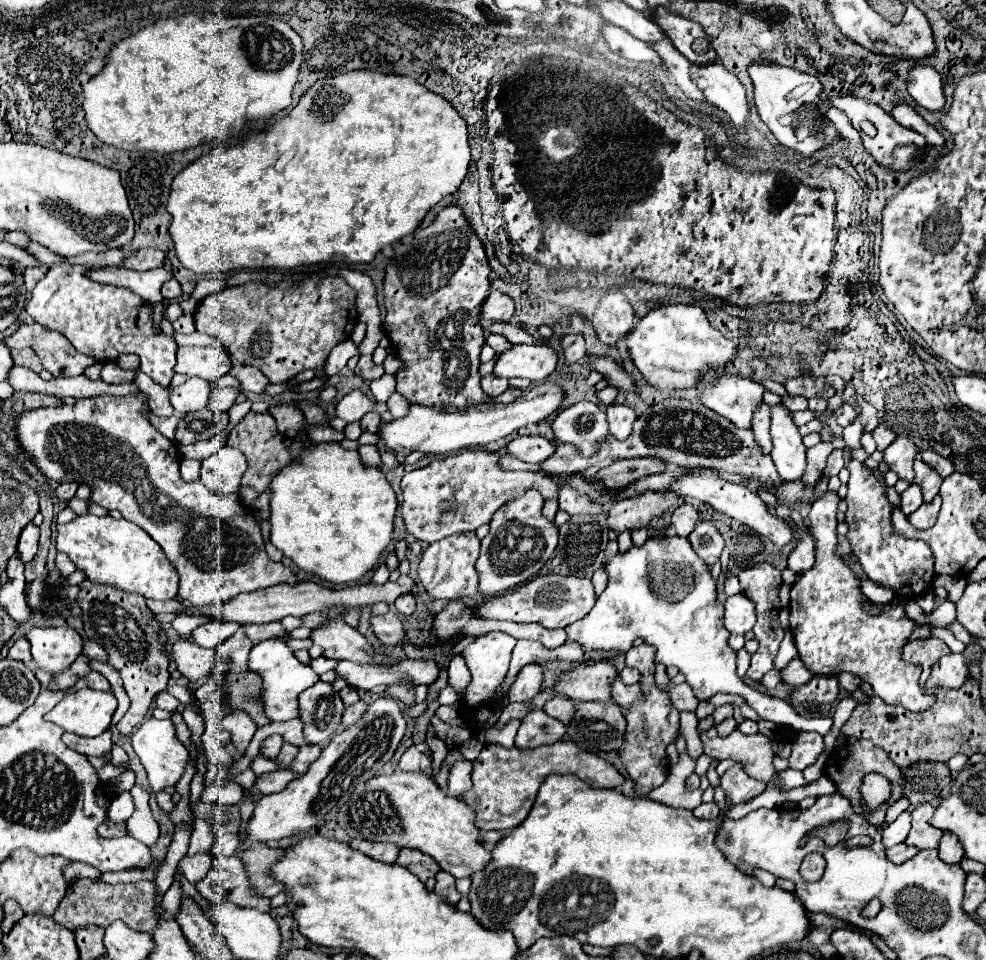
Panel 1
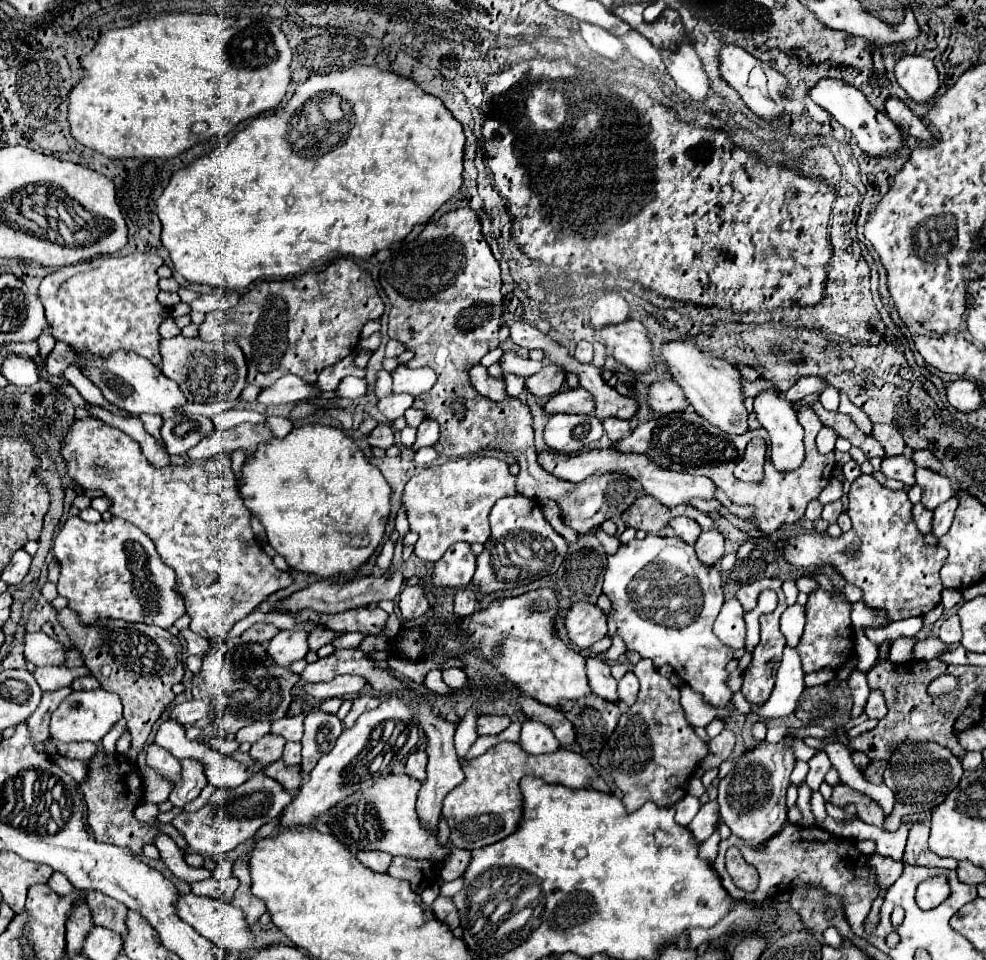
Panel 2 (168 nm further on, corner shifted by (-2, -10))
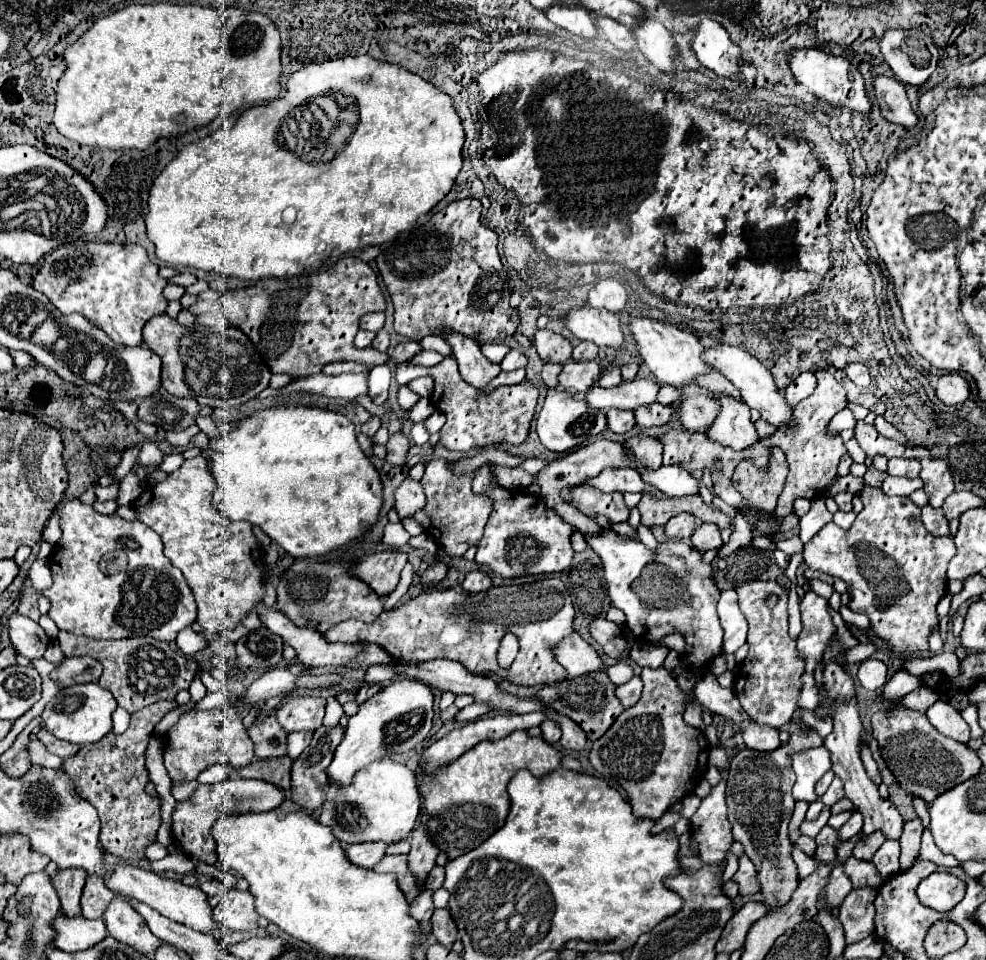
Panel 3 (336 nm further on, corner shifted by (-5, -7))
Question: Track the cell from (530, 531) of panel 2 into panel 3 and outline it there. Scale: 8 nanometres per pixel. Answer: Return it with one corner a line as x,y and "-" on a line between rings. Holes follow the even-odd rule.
484,465
474,475
472,491
494,499
492,515
486,523
482,539
478,541
476,563
492,569
492,573
500,577
522,577
540,573
548,575
564,571
570,565
574,557
570,537
576,527
566,523
554,509
550,509
542,497
534,497
524,491
508,491
498,485
494,487
490,471

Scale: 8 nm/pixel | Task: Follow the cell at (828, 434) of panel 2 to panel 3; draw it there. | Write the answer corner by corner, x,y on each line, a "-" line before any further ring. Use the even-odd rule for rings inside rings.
850,409
840,411
840,413
830,421
830,429
832,429
834,433
840,433
840,431
844,431
844,429
854,429
854,425
856,425
856,419
854,419
854,413
852,413

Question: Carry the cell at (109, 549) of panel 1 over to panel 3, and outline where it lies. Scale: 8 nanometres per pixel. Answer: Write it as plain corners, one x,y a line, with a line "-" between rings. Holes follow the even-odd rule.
68,499
64,501
62,505
56,507
56,513
60,517
60,529
62,529
62,537
58,539
58,543
54,545
50,557
48,557
48,563
50,563
50,571
52,571
52,585
44,591
40,591
40,595
48,597
52,607
50,607
50,617
54,619
54,623
58,625
58,629
62,631
70,631
74,635
84,635
84,637
94,637
94,639
126,639
126,637
152,637
152,639
158,639
158,641
174,641
178,631
182,631
184,627
190,627
194,621
196,621
196,603
194,603
194,595
190,591
190,587
186,585
186,579
184,575
170,563
170,559
164,555
162,551
162,539
158,533
154,533
148,525
144,525
142,521
124,521
120,517
108,517
108,515
100,515
98,511
92,509
92,505
84,505
82,501
77,499
-
114,551
122,551
126,557
128,557
128,567
122,571
122,573
116,573
114,575

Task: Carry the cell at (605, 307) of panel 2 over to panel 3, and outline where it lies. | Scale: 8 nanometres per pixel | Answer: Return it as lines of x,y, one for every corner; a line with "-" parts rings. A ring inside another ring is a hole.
610,277
610,279
602,279
598,281
590,293
588,293
588,303
592,307
602,307
602,309
608,309
612,313
618,313
624,309
626,305
626,289
624,285

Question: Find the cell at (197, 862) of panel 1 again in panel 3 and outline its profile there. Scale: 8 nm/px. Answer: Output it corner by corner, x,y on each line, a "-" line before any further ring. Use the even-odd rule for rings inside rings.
152,843
152,845
146,845
144,849
144,859
146,861
156,861
156,859
162,859
168,855
168,849
160,843

